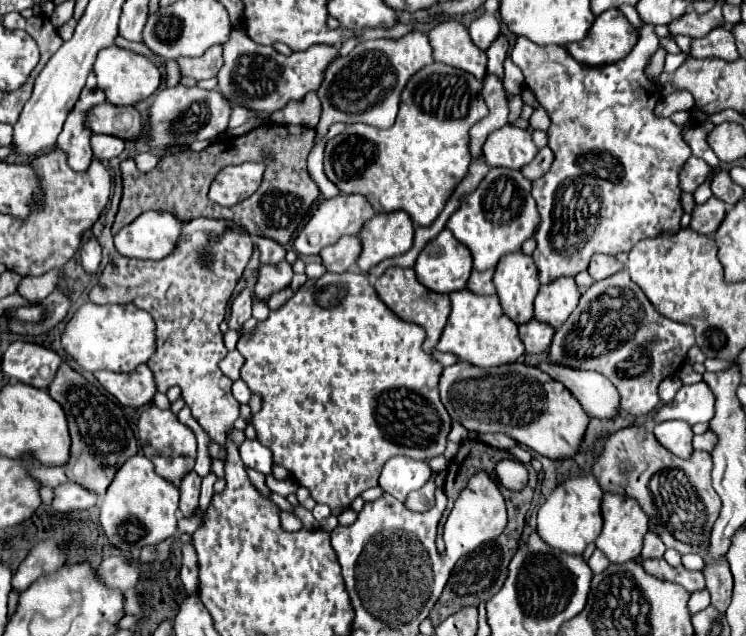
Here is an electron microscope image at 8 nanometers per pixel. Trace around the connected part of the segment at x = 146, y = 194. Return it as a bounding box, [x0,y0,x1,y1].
[112,123,320,245]

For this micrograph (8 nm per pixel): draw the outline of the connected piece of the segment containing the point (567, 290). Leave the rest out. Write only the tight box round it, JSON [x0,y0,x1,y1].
[534,277,580,329]

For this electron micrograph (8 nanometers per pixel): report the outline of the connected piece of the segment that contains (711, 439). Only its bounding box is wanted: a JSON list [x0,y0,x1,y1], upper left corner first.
[694,427,718,453]

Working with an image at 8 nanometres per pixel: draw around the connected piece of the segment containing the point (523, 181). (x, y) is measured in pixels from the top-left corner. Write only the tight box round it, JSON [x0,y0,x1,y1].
[446,167,540,271]

